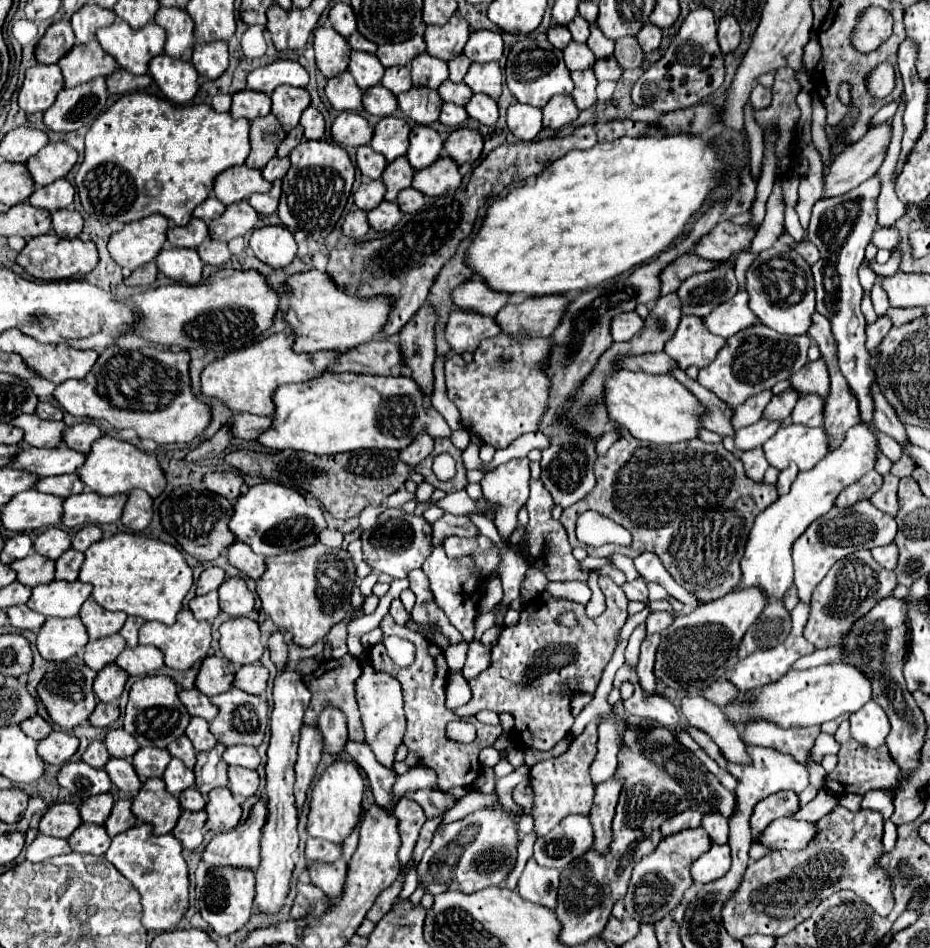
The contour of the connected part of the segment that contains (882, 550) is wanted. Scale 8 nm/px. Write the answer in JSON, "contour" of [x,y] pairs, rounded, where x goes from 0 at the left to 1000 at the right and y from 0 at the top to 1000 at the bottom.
{"contour":[[[957,573],[951,577],[940,577],[938,585],[951,600],[963,600],[963,596],[966,596],[966,575],[963,573]]]}

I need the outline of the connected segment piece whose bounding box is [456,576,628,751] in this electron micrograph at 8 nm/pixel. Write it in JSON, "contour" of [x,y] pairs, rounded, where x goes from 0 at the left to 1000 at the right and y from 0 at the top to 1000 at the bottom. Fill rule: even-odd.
{"contour":[[[645,608],[643,616],[651,629],[652,642],[641,653],[632,653],[628,638],[611,632],[596,632],[589,626],[570,632],[559,645],[557,657],[540,664],[527,687],[527,704],[505,718],[508,739],[490,748],[490,754],[512,754],[518,748],[548,752],[555,758],[555,780],[561,786],[583,792],[594,790],[602,780],[611,777],[617,763],[613,754],[615,731],[626,729],[626,718],[635,718],[637,725],[640,718],[645,718],[645,710],[658,695],[667,678],[667,664],[675,653],[675,632],[669,619],[653,608]],[[609,642],[622,649],[619,664],[609,664],[598,657],[598,649]],[[563,771],[570,771],[568,780],[559,780]]]}

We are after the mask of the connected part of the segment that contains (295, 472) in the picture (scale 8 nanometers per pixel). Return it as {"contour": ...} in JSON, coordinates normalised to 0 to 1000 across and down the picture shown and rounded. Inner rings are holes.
{"contour":[[[256,474],[241,482],[243,491],[252,493],[260,501],[280,503],[318,512],[320,516],[335,520],[353,541],[361,547],[374,547],[385,543],[394,533],[409,533],[417,522],[434,514],[439,505],[441,493],[430,486],[428,476],[413,476],[413,474],[394,474],[394,476],[376,476],[363,480],[333,480],[327,476],[297,476],[297,478],[282,478],[269,474]],[[286,486],[286,491],[284,491]]]}

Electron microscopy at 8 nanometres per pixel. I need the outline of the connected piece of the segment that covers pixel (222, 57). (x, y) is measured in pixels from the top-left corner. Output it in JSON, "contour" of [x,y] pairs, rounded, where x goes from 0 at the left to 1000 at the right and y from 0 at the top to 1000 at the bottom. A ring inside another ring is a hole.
{"contour":[[[241,43],[209,47],[206,69],[222,83],[234,83],[245,71],[245,50]]]}

